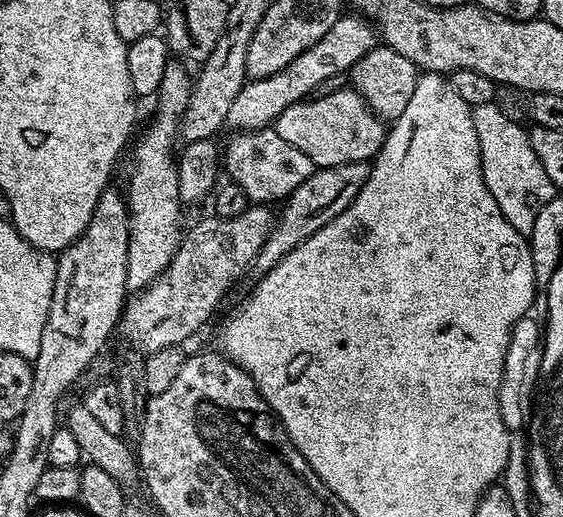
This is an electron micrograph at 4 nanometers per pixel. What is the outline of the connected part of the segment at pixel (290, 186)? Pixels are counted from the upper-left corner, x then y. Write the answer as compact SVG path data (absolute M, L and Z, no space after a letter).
M273 128L248 130L234 135L236 138L225 146L225 174L230 181L245 188L251 204L279 204L289 197L317 168L305 152L293 148Z

